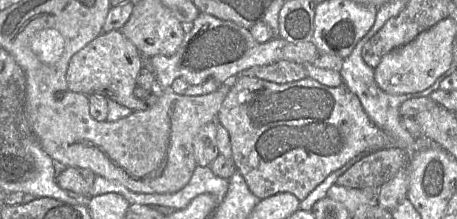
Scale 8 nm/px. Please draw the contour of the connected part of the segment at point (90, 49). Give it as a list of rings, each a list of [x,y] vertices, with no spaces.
[[[120,30],[101,33],[71,58],[66,81],[68,88],[86,96],[99,95],[123,105],[133,111],[151,108],[158,100],[158,89],[154,89],[146,99],[134,95],[137,78],[143,68],[144,58],[135,45]]]

